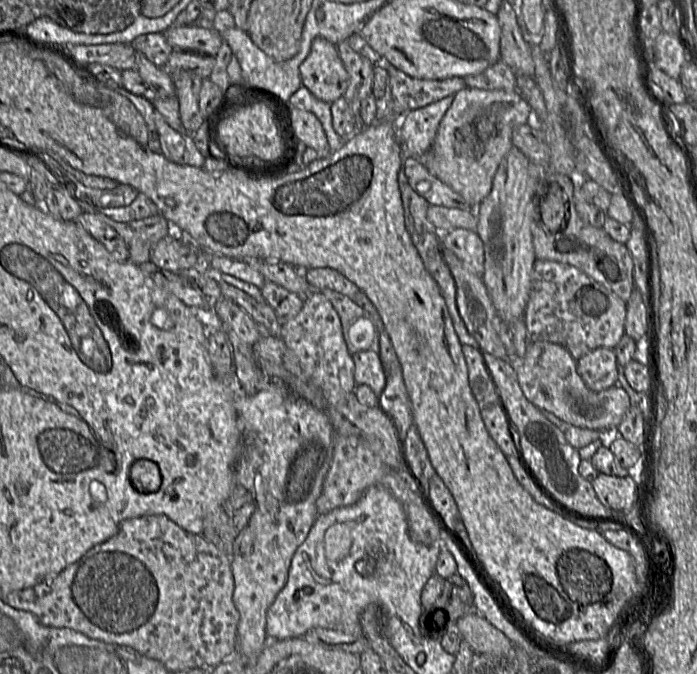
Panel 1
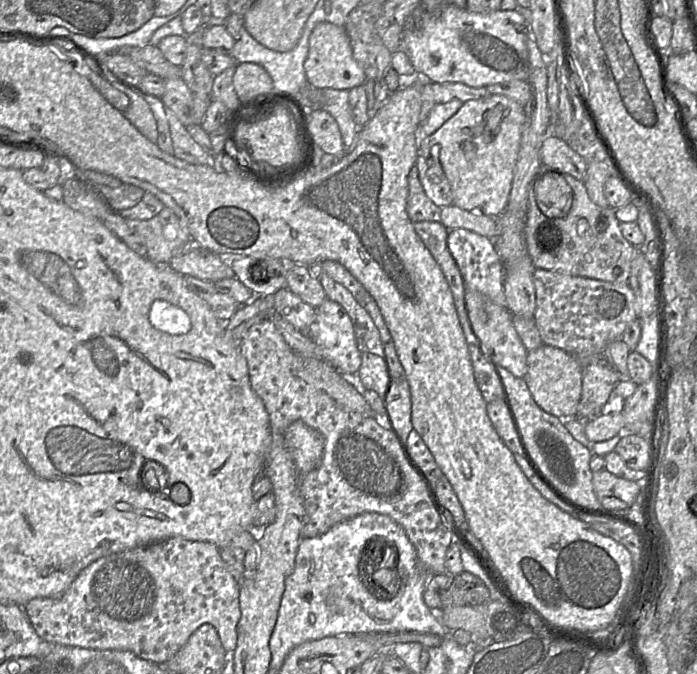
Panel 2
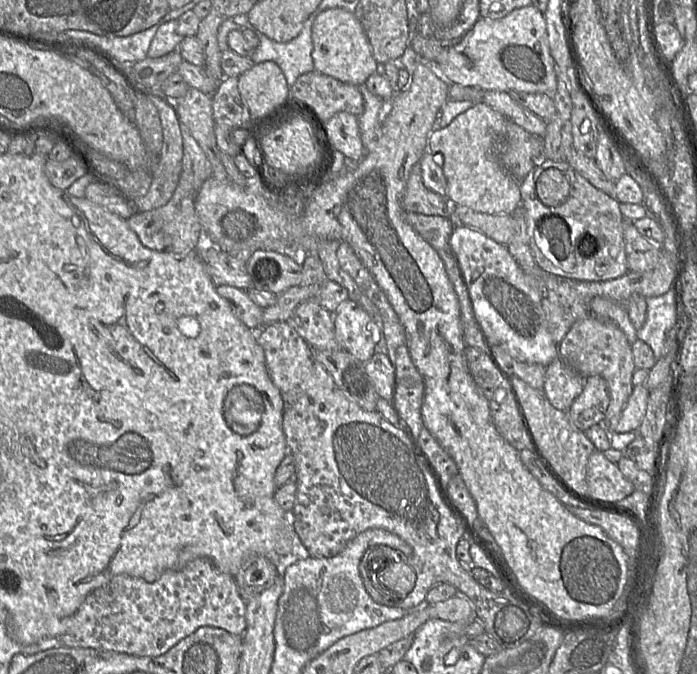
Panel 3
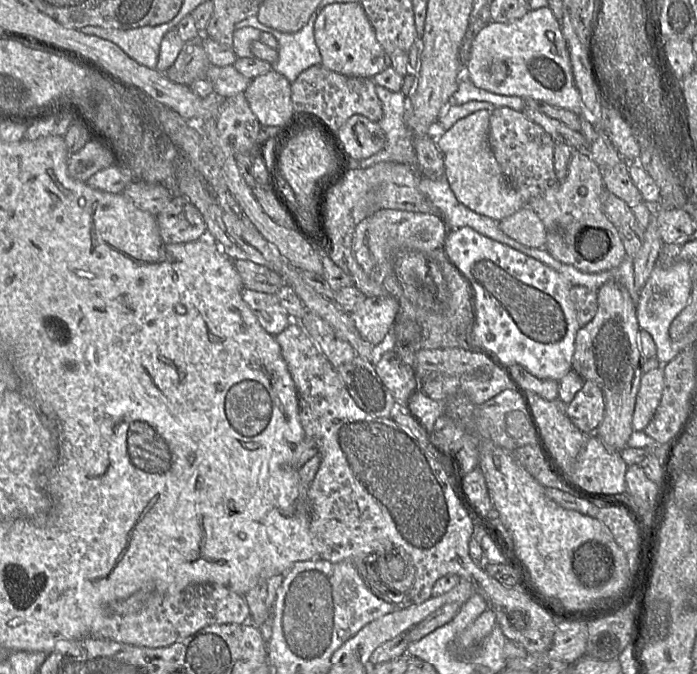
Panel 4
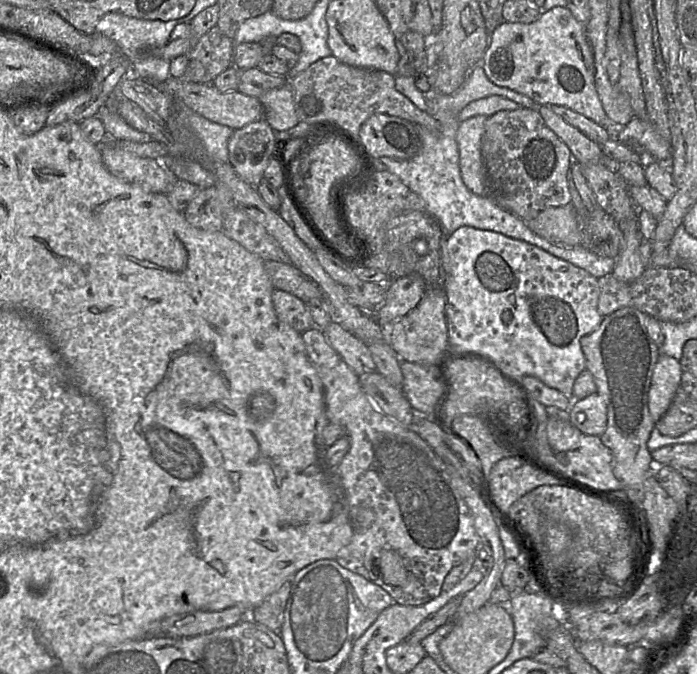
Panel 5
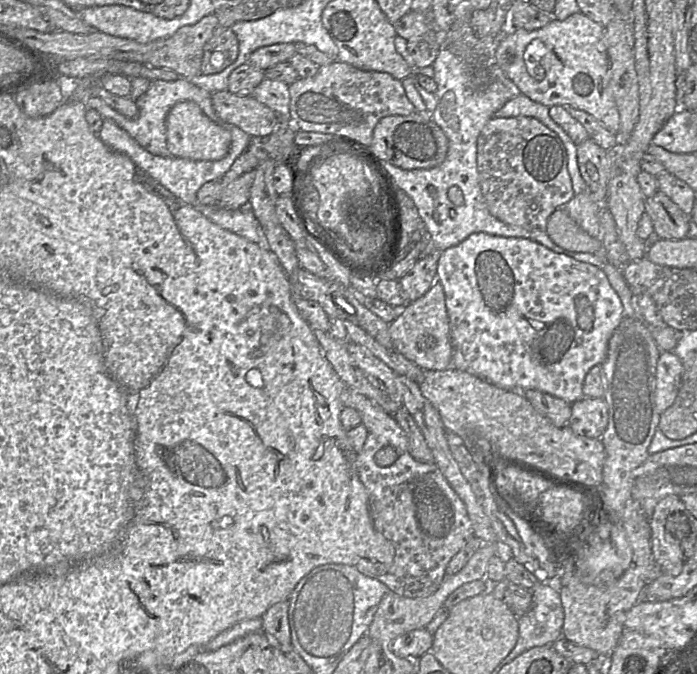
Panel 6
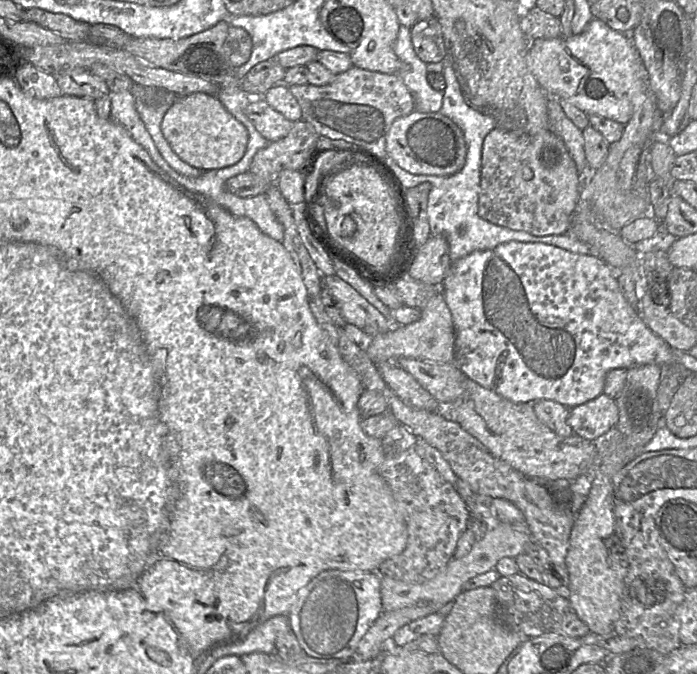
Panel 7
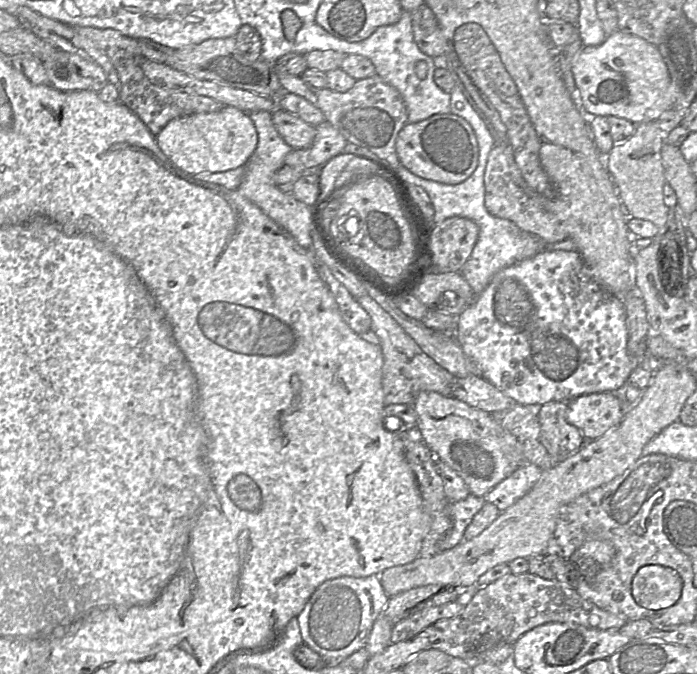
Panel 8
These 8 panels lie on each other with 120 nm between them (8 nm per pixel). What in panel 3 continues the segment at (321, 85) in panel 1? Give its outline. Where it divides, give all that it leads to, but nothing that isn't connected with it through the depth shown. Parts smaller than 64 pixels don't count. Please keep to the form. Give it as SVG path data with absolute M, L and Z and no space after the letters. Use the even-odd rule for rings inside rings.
M343 8L321 12L312 26L314 70L337 80L360 86L378 69L378 62L361 22L354 13Z

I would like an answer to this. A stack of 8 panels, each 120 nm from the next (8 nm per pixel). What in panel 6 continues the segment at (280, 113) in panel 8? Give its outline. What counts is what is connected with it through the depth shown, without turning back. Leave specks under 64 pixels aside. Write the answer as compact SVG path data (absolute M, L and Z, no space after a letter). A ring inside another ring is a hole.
M228 90L212 93L212 106L224 122L237 126L251 137L270 135L281 123L281 117L251 95Z

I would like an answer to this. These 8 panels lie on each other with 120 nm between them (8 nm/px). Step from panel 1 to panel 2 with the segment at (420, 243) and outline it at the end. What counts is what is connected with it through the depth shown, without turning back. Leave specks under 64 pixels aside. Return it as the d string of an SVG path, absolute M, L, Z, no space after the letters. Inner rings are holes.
M422 221L413 223L413 225L415 232L431 252L447 280L467 344L480 346L480 341L472 330L465 307L466 285L456 261L448 249L449 230L441 222Z

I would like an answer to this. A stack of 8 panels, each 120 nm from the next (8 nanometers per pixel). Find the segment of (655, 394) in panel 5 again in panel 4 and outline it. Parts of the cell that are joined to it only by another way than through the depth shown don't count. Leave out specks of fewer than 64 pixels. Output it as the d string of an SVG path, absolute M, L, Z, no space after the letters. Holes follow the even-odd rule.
M660 366L642 374L632 417L633 431L644 431L650 423L662 397L664 370Z

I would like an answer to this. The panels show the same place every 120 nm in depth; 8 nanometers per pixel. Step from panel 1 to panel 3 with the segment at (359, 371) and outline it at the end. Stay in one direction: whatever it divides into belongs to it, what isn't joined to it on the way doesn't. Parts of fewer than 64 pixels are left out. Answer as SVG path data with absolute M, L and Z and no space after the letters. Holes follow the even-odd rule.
M387 353L374 354L365 364L365 371L377 394L391 401L395 390L395 367Z

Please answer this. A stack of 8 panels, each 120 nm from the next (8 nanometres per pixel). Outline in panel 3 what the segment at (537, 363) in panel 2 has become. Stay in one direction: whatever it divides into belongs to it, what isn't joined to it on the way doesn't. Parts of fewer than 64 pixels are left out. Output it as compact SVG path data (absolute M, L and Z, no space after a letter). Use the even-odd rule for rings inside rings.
M558 357L546 366L543 392L554 408L567 411L583 391L584 379Z

